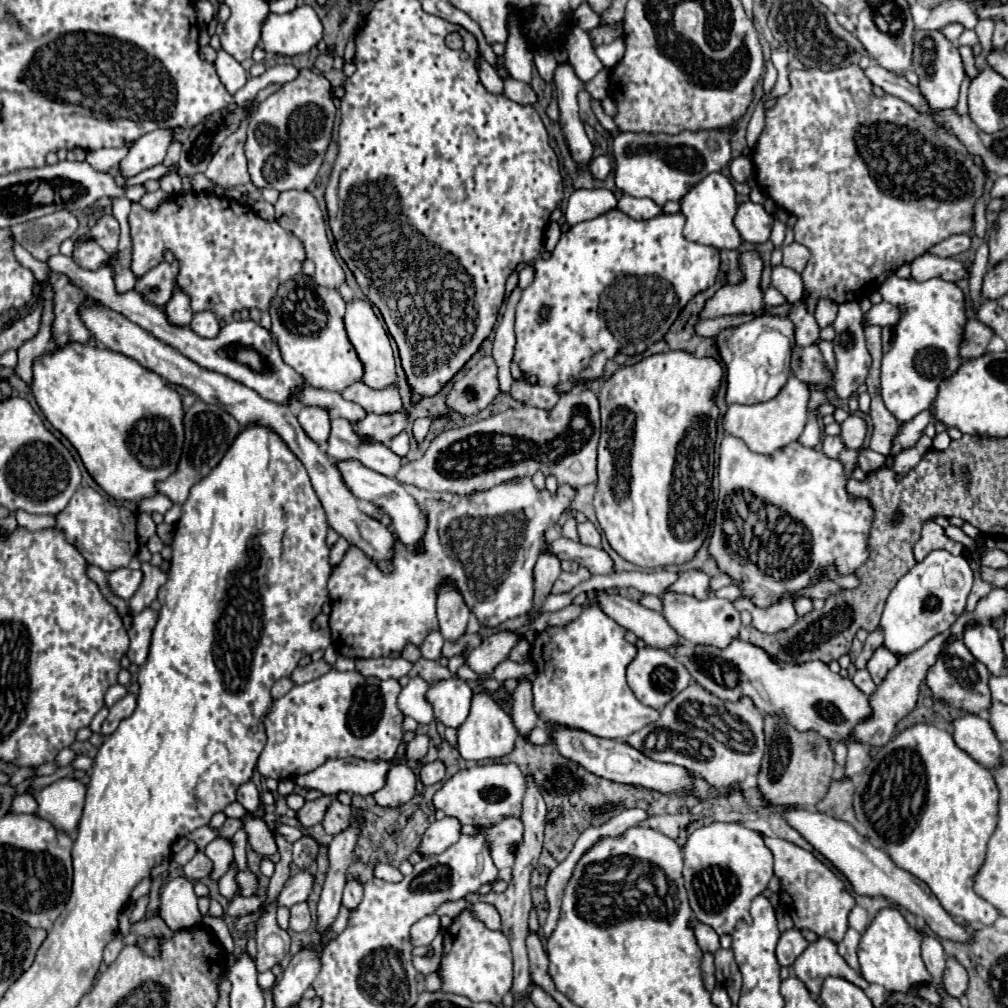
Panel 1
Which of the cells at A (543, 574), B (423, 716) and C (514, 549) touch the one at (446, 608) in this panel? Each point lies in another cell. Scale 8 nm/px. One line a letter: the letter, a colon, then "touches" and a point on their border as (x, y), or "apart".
A: apart
B: apart
C: touches (458, 592)

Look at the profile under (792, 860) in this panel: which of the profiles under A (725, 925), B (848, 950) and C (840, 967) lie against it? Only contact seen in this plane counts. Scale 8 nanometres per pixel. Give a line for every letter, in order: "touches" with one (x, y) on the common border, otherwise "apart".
A: touches (771, 853)
B: touches (843, 936)
C: touches (828, 939)

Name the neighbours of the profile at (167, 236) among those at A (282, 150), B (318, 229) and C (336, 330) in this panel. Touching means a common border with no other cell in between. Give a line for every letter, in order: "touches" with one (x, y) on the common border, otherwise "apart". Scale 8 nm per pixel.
A: apart
B: touches (293, 235)
C: touches (279, 286)

